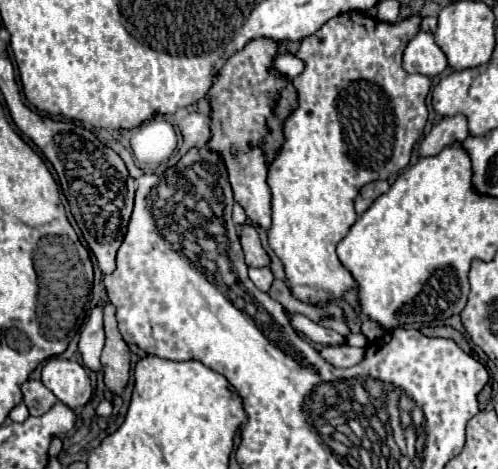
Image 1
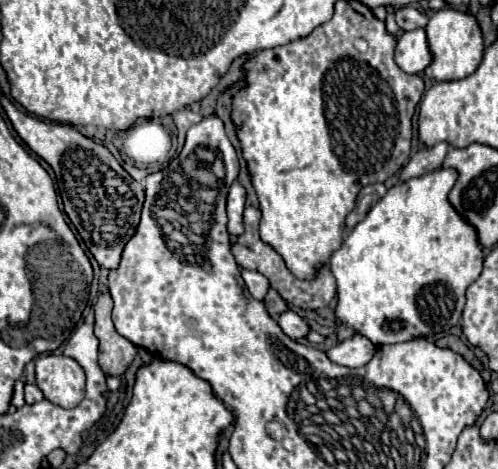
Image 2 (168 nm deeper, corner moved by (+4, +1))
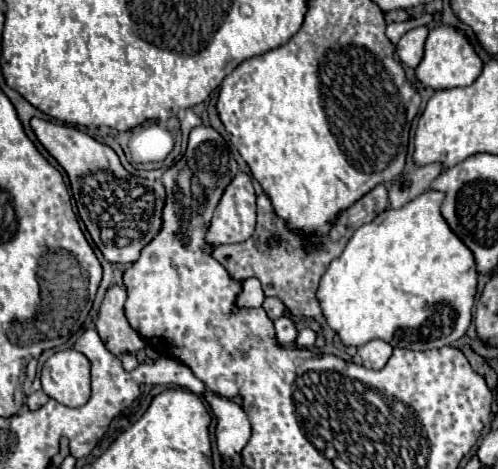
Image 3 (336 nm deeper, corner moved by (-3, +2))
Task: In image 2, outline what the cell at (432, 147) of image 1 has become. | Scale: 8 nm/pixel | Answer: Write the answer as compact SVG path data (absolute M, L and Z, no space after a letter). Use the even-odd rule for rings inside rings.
M438 143L432 149L420 147L420 151L402 169L400 181L408 181L412 177L420 177L420 175L426 175L426 173L432 173L432 171L440 169L446 153L448 153L448 143Z

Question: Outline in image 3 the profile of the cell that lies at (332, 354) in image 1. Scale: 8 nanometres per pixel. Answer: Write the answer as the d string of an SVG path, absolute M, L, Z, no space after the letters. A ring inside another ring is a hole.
M371 340L363 346L357 348L355 356L353 356L353 362L359 364L359 366L365 366L365 368L373 368L373 370L379 370L385 366L387 358L391 356L391 346L383 340Z

